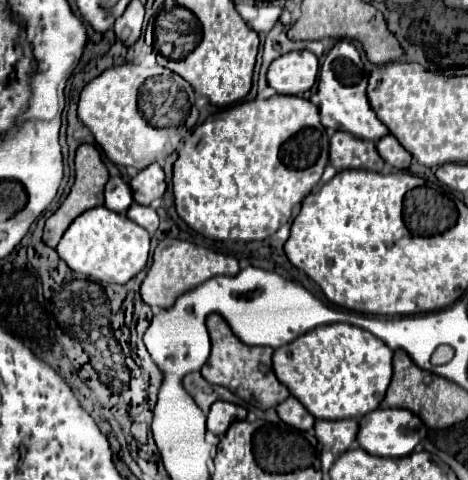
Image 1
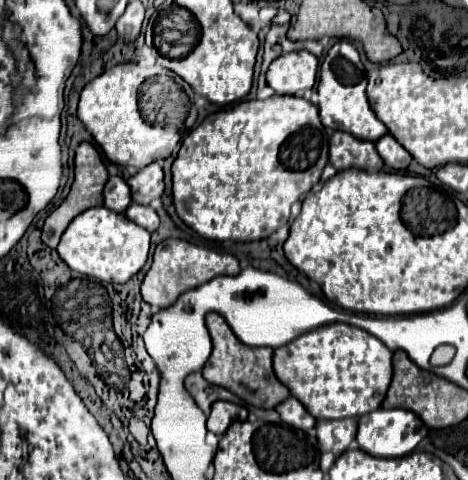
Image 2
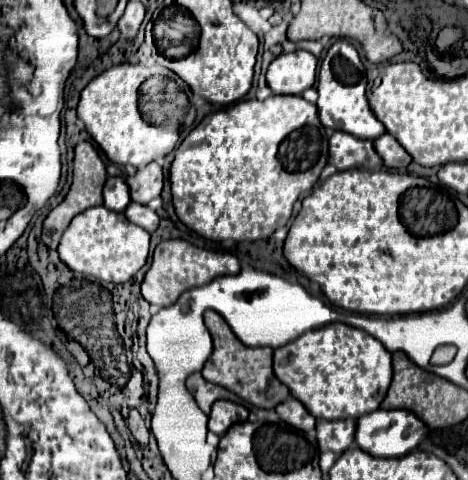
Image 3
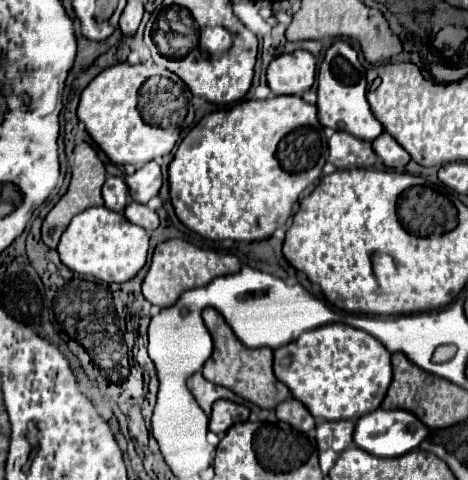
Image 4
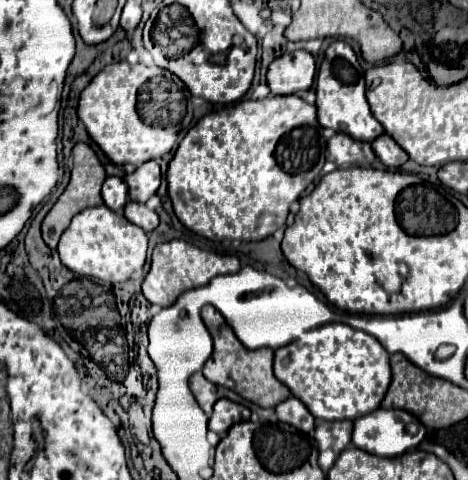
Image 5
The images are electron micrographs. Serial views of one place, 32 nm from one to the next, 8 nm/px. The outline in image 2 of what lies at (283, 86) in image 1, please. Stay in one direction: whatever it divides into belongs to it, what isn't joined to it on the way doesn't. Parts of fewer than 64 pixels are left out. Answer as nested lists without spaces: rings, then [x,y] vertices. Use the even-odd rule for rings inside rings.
[[[300,50],[278,56],[270,64],[266,80],[276,94],[292,94],[273,96],[302,96],[306,90],[314,86],[316,70],[318,70],[318,58],[306,50]]]

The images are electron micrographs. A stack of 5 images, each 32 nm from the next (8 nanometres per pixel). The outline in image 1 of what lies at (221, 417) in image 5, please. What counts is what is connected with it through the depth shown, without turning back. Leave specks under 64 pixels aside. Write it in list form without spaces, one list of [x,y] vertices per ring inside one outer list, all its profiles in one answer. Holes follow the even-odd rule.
[[[214,402],[208,414],[208,430],[214,434],[224,434],[228,426],[236,420],[236,404],[232,402]]]

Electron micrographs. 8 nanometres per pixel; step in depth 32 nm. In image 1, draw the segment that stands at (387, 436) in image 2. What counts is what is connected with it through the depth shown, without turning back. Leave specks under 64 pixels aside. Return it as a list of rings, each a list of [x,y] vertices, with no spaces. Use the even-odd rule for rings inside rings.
[[[390,408],[390,410],[376,410],[368,412],[368,416],[360,418],[360,432],[358,432],[358,444],[374,456],[386,456],[386,458],[402,458],[410,454],[416,444],[426,436],[426,426],[424,422],[408,410],[400,408]]]

